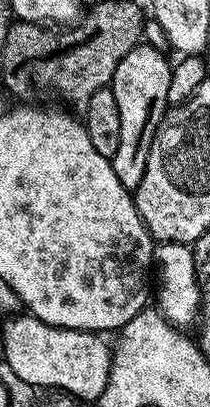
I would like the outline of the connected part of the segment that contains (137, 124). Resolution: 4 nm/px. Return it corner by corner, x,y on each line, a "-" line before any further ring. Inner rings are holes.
138,43
127,55
123,55
123,63
115,67
115,75
111,88
115,95
115,103
119,103
119,147
111,158
115,176
123,187
135,191
143,181
143,171
147,171
147,155
151,151
151,143
155,139
155,131
165,120
170,108
167,99
167,87
171,87
173,65
161,54
158,46

